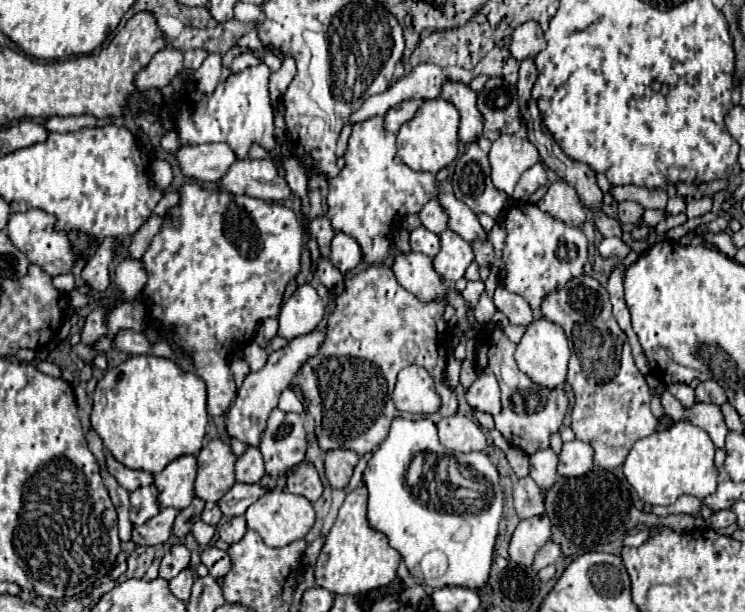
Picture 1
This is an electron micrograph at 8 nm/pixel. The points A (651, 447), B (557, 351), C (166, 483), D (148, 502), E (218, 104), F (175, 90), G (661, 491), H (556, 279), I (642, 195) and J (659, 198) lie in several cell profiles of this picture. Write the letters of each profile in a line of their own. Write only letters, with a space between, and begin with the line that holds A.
A G
B
C
D
E F
H
I J

